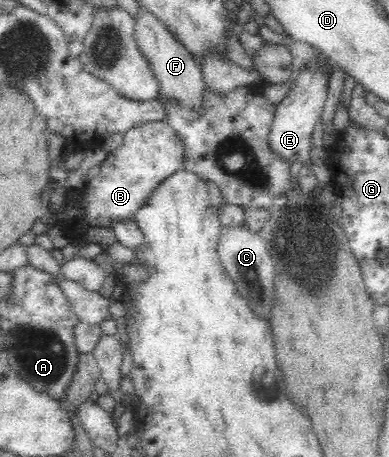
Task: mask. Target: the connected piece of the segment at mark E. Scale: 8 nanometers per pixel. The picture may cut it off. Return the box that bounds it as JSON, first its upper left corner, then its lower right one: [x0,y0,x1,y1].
[268,65,329,169]

